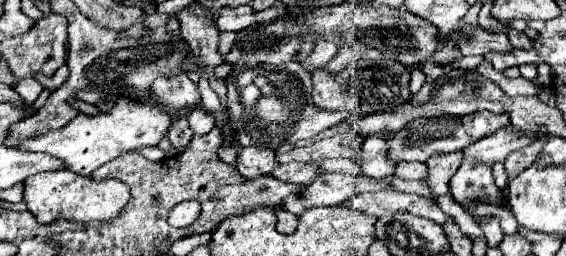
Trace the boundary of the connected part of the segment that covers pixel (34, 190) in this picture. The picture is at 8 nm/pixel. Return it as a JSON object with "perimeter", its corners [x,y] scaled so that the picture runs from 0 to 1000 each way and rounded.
{"perimeter":[[[87,668],[83,684],[55,684],[44,707],[44,793],[69,871],[90,871],[101,848],[133,863],[189,863],[210,840],[228,777],[228,738],[207,699],[168,707],[161,691],[140,691],[125,668]]]}

